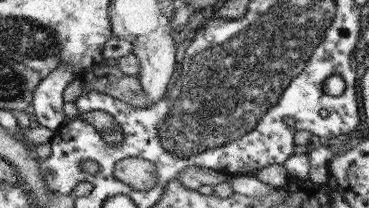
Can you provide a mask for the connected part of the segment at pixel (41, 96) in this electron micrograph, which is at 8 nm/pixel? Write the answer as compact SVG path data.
M60 66L56 71L47 75L35 88L30 104L30 114L37 117L37 123L40 126L55 132L67 122L63 114L63 93L74 79L75 76L73 76L70 68Z

